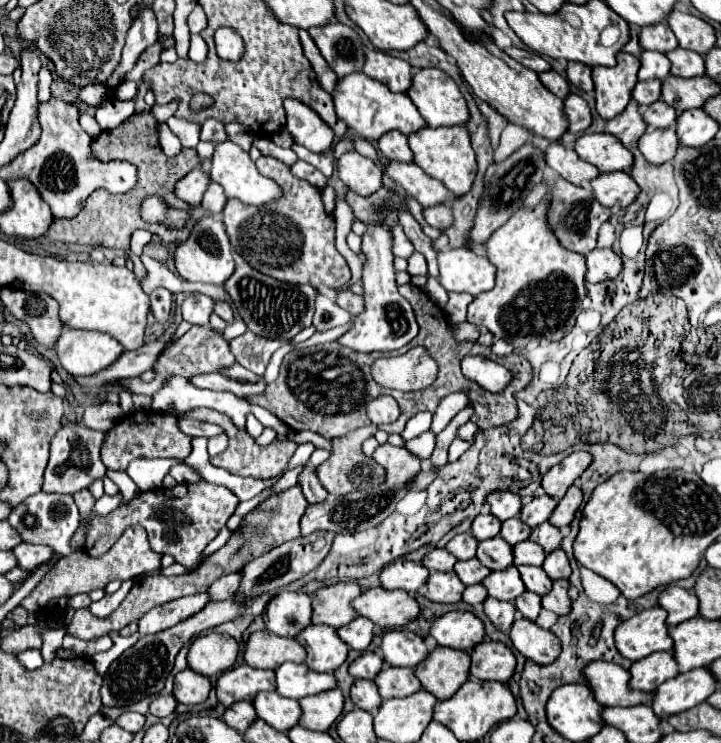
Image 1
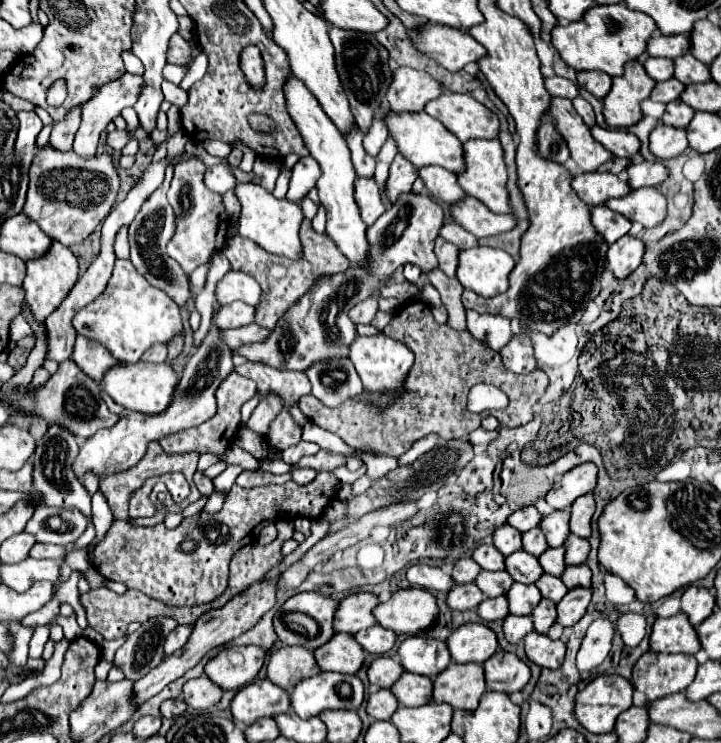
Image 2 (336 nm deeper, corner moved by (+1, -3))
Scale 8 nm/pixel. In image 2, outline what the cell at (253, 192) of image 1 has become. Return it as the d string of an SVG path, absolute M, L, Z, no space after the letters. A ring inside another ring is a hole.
M239 183L235 187L235 193L243 207L241 217L239 217L239 235L255 241L267 253L287 257L291 261L301 259L303 255L303 247L299 239L299 227L303 221L301 207L287 199L279 201L269 191L265 191L261 185L253 185L253 183Z

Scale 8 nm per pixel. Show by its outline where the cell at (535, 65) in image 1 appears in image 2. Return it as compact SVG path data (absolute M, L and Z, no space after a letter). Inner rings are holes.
M551 77L545 79L545 87L553 97L565 97L565 99L575 99L579 97L579 89L575 83L571 83L569 79L563 77Z

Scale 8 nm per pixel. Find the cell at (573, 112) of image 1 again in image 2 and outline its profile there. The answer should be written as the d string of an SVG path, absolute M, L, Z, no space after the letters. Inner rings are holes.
M599 125L591 127L593 137L605 147L609 149L615 157L627 157L633 159L635 155L639 155L641 149L641 141L637 135L629 133L629 131L619 131L619 129L603 129Z

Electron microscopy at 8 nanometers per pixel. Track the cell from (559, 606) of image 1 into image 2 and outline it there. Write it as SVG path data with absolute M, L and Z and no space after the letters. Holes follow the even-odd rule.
M571 589L561 603L557 605L557 621L563 627L571 627L575 625L587 611L587 605L591 601L591 589Z

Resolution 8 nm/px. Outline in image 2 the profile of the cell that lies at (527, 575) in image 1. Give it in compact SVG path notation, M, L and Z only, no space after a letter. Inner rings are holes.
M543 573L535 585L539 587L541 595L543 595L545 599L551 599L553 603L559 603L559 601L567 595L567 591L569 591L559 577L551 577L551 575L547 575L547 573Z

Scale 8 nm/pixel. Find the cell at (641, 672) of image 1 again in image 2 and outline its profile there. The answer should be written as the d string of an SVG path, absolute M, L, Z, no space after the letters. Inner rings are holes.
M647 651L633 667L633 685L647 695L647 701L685 691L695 679L697 659L691 655Z

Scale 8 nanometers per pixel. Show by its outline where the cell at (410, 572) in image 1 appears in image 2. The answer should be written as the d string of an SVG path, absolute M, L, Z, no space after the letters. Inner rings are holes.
M411 565L407 569L407 579L413 587L423 587L429 591L451 591L455 585L449 575L445 575L439 567L429 565Z

